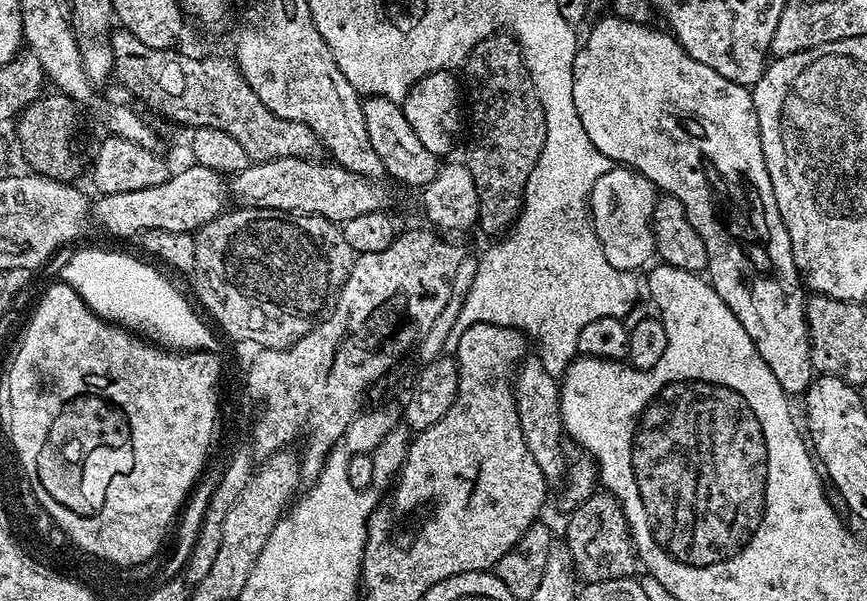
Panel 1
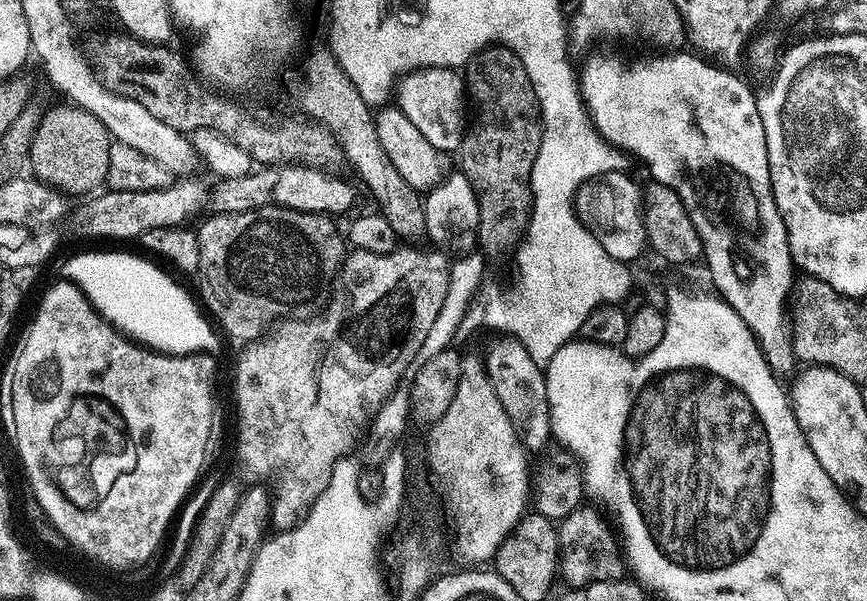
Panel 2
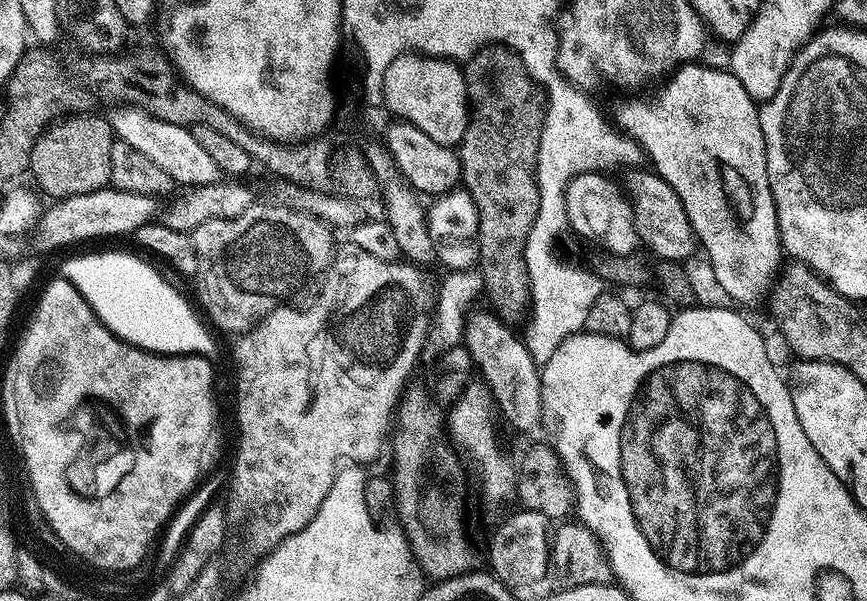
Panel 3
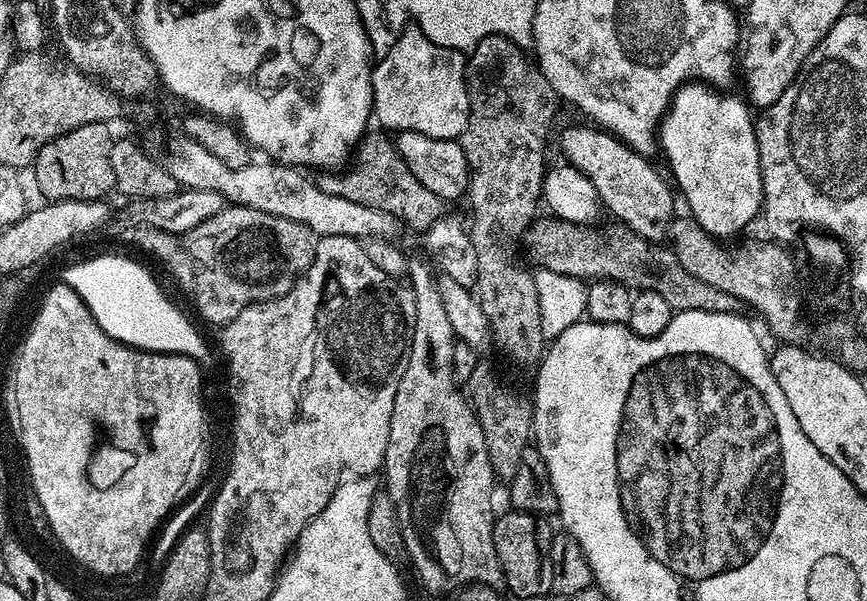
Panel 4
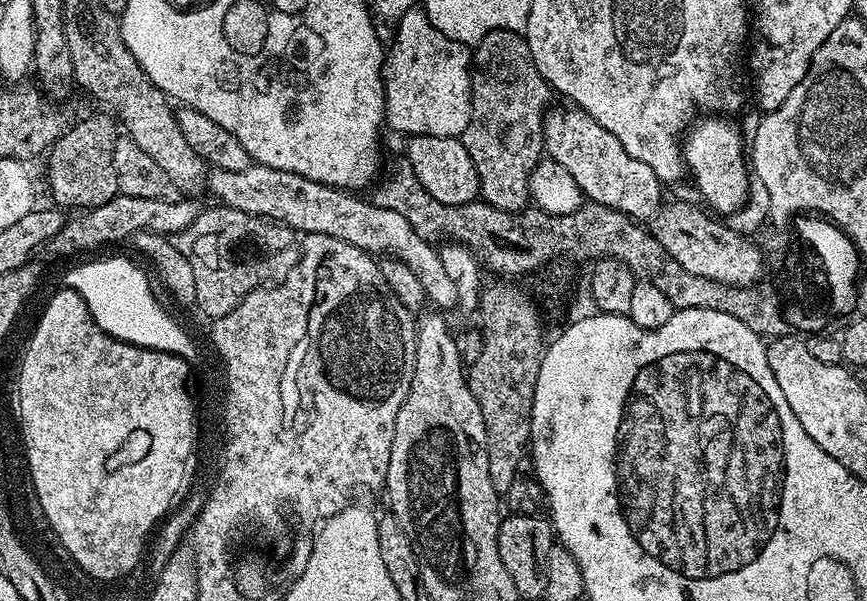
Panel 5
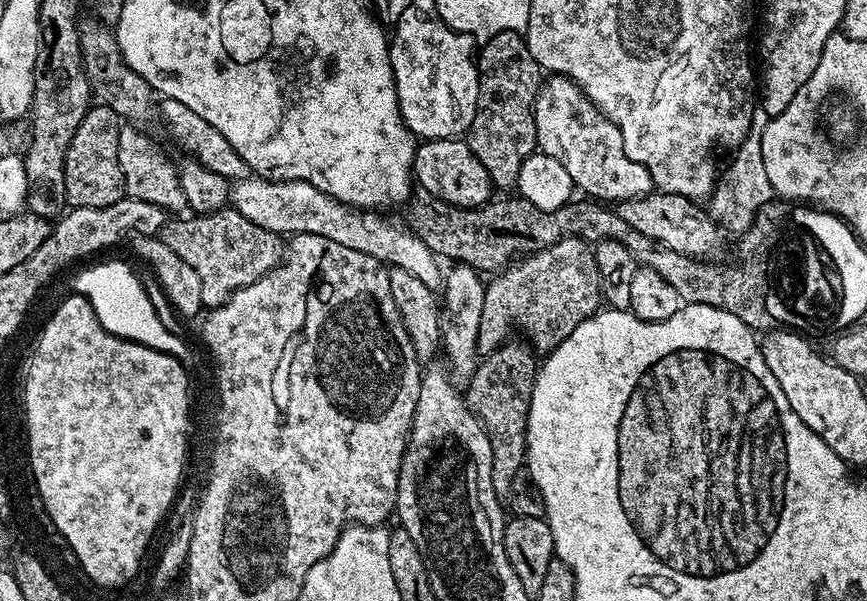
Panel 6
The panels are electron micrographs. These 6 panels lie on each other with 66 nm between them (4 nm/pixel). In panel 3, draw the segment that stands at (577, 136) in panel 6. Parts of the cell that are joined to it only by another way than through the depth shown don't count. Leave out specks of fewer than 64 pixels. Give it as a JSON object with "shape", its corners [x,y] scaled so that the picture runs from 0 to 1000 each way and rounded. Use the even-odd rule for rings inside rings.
{"shape":[[[746,283],[746,285],[747,286],[727,288],[724,293],[724,313],[722,309],[722,326],[724,333],[727,334],[727,341],[729,344],[729,361],[731,363],[731,376],[734,378],[735,401],[737,401],[737,404],[742,408],[742,411],[744,406],[744,409],[747,411],[749,416],[752,418],[754,424],[761,426],[757,429],[760,429],[762,434],[789,436],[789,431],[791,431],[792,426],[796,424],[798,418],[800,416],[804,418],[805,401],[803,396],[803,388],[799,386],[798,378],[796,376],[796,363],[794,361],[794,358],[791,356],[791,349],[787,343],[787,329],[782,329],[782,323],[777,323],[777,316],[774,313],[774,309],[770,308],[769,303],[767,303],[762,293],[758,293],[755,285],[752,285],[752,283]]]}

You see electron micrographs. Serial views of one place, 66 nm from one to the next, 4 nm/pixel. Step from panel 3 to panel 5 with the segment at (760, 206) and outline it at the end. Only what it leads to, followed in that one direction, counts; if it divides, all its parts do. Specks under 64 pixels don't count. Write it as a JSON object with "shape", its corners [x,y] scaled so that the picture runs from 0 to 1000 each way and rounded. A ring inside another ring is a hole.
{"shape":[[[826,190],[818,191],[815,196],[804,198],[792,215],[791,225],[787,233],[787,258],[792,291],[796,295],[796,300],[798,293],[804,316],[807,318],[809,329],[818,341],[812,339],[822,354],[835,353],[835,356],[843,356],[852,351],[854,346],[858,344],[859,334],[863,331],[865,314],[865,273],[860,265],[860,233],[859,228],[858,233],[854,228],[854,223],[856,225],[855,215],[852,211],[849,215],[840,200],[843,198],[832,196]]]}

